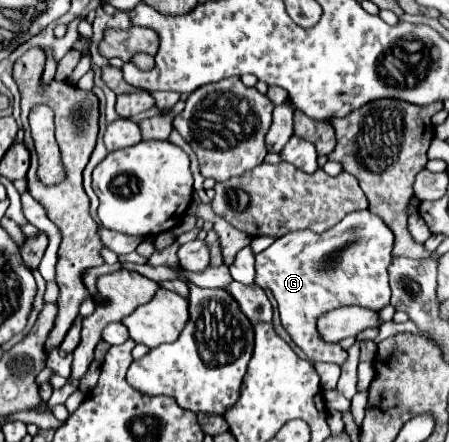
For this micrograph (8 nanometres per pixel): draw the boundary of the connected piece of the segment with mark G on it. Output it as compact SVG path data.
M364 209L348 213L338 225L334 225L324 233L312 233L312 231L288 233L256 255L256 285L268 287L272 291L272 295L278 301L278 311L284 329L290 333L294 343L308 355L312 363L334 363L340 367L348 357L348 353L340 345L322 343L320 333L316 329L316 319L320 315L344 305L362 305L379 311L390 301L388 265L392 261L392 245L394 245L394 233L386 227L386 223L378 215Z

